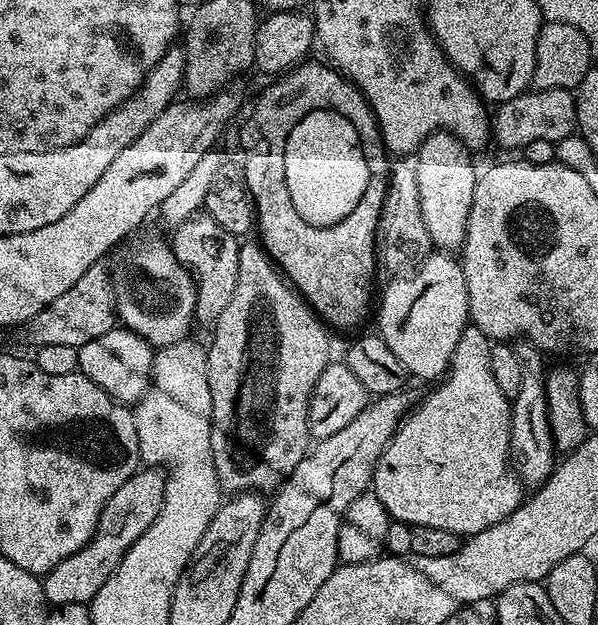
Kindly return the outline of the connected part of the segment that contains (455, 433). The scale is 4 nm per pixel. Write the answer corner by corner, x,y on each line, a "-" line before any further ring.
468,324
461,339
457,339
445,376
420,405
418,402
408,412
385,447
375,468
373,491
377,499
385,503
388,517
412,527
441,528
458,535
470,535
493,527
493,523
501,523
501,519
523,504
525,486
511,464
512,402
501,395
501,387
493,380
493,370
489,368
492,344
491,338
477,326

